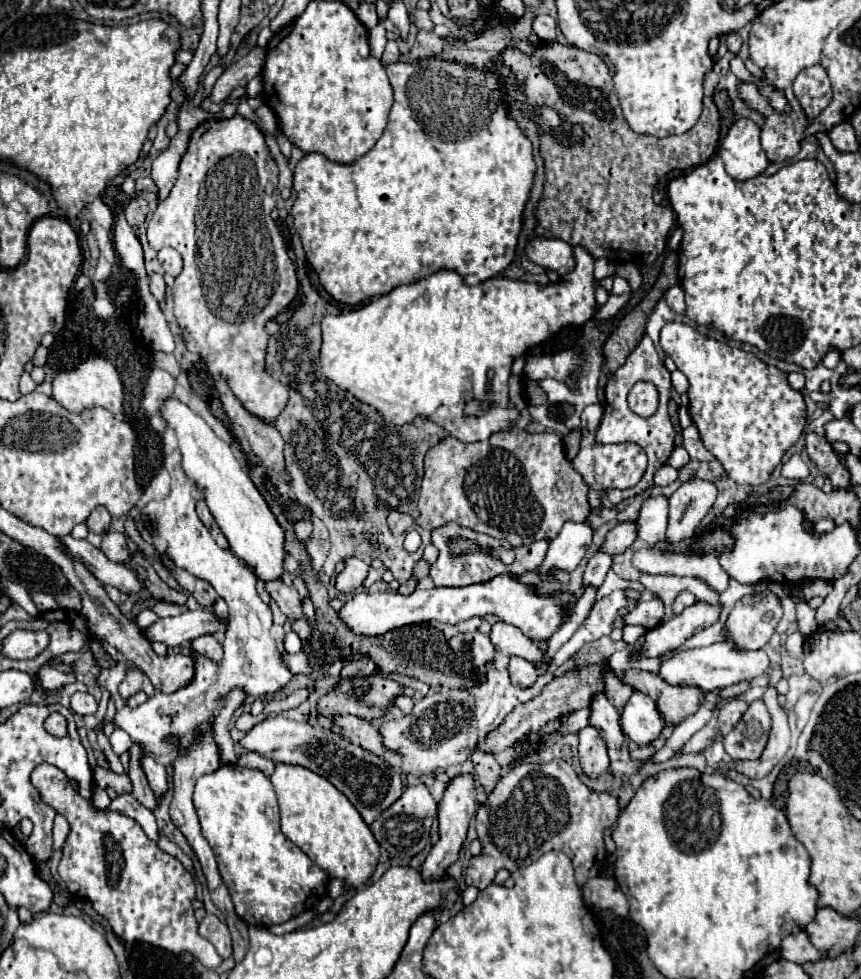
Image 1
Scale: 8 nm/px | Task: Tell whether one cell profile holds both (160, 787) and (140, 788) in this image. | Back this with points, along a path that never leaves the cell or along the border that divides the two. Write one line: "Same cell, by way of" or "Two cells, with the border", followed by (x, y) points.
Two cells, with the border (143, 753), (142, 758), (140, 758), (140, 766), (148, 779), (150, 788), (157, 797)

